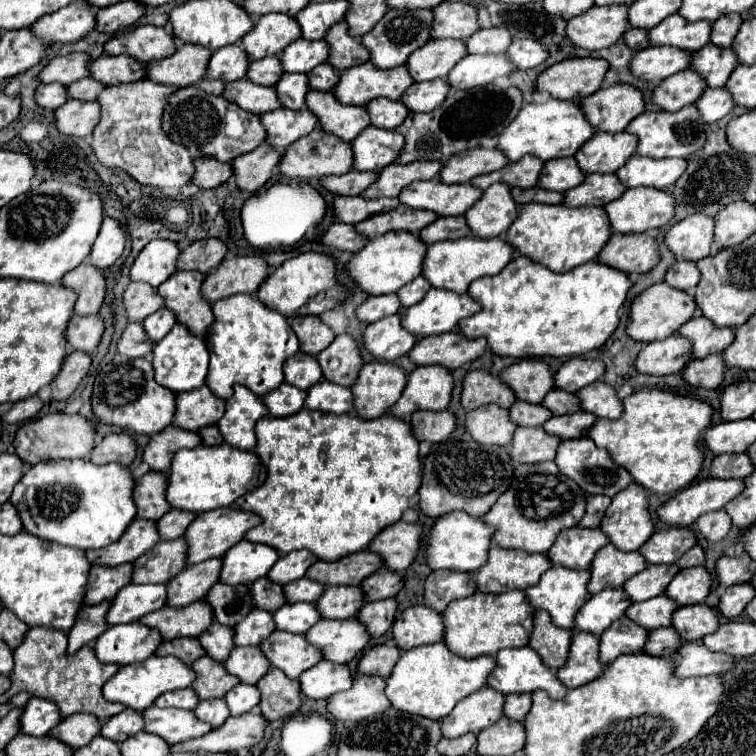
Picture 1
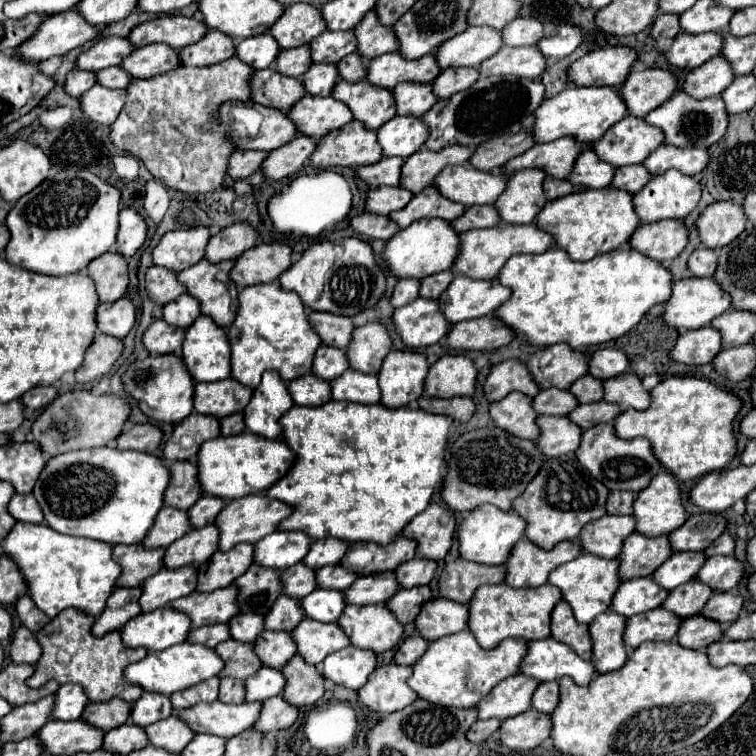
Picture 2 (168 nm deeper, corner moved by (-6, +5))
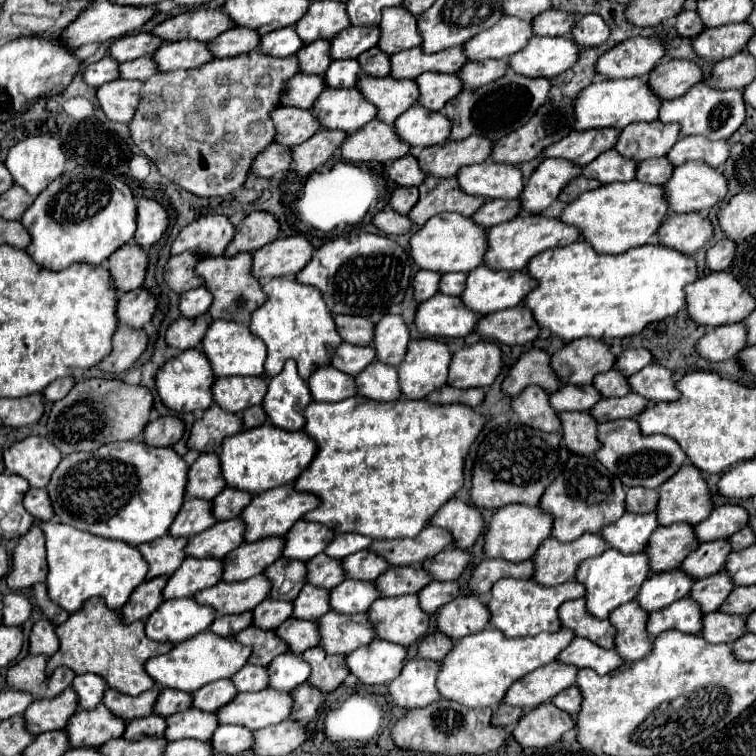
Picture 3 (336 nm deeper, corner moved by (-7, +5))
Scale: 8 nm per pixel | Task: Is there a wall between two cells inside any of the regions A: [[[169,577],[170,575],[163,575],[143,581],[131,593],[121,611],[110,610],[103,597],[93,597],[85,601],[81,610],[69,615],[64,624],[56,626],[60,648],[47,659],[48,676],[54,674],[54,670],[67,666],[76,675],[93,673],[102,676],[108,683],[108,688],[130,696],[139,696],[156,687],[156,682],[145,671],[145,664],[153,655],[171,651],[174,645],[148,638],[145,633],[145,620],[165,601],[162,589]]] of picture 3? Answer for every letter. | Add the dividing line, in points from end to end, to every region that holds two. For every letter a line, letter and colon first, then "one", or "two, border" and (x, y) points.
A: two, border (120, 611), (121, 618), (125, 622), (144, 620)

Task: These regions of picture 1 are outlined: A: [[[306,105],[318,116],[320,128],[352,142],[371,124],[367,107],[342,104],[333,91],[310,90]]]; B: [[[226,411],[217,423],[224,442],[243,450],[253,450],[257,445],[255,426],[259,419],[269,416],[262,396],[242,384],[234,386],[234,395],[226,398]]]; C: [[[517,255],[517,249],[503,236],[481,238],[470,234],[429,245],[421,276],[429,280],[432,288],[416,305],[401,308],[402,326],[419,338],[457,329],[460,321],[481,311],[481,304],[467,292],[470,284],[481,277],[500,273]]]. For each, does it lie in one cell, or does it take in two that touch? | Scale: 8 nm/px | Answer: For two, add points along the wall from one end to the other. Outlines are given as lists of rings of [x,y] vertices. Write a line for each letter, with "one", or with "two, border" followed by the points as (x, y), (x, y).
A: one
B: one
C: two, border (432, 288), (447, 288), (455, 292), (467, 292)

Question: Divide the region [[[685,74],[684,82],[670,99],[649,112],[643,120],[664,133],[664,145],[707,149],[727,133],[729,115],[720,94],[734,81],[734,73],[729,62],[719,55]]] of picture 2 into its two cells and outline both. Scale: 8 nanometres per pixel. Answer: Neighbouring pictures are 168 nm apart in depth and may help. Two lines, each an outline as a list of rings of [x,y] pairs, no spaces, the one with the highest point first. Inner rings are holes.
[[[714,56],[706,63],[685,72],[678,90],[695,100],[719,96],[734,81],[734,73],[724,57]]]
[[[679,90],[675,91],[669,100],[643,118],[645,122],[656,126],[664,133],[664,145],[676,146],[676,148],[696,147],[703,149],[715,145],[724,136],[724,133],[727,133],[728,119],[729,115],[721,97],[713,96],[695,100]]]

